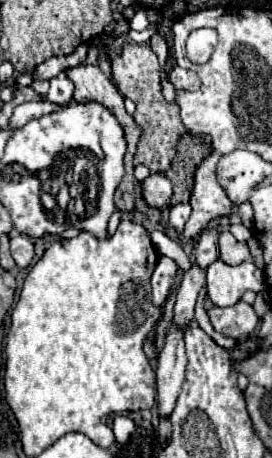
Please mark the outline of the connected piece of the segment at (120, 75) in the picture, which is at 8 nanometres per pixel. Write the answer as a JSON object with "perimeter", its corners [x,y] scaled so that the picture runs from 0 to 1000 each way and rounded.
{"perimeter":[[[467,96],[452,100],[445,122],[423,122],[408,131],[408,148],[430,197],[460,214],[482,214],[504,227],[504,245],[489,258],[504,275],[526,284],[526,293],[511,301],[511,319],[504,319],[511,336],[496,336],[496,358],[533,358],[540,367],[555,367],[559,378],[607,376],[614,367],[625,367],[629,349],[643,345],[643,323],[658,301],[688,284],[665,266],[658,231],[643,223],[614,227],[592,205],[585,140],[577,140],[570,114],[533,96]]]}

